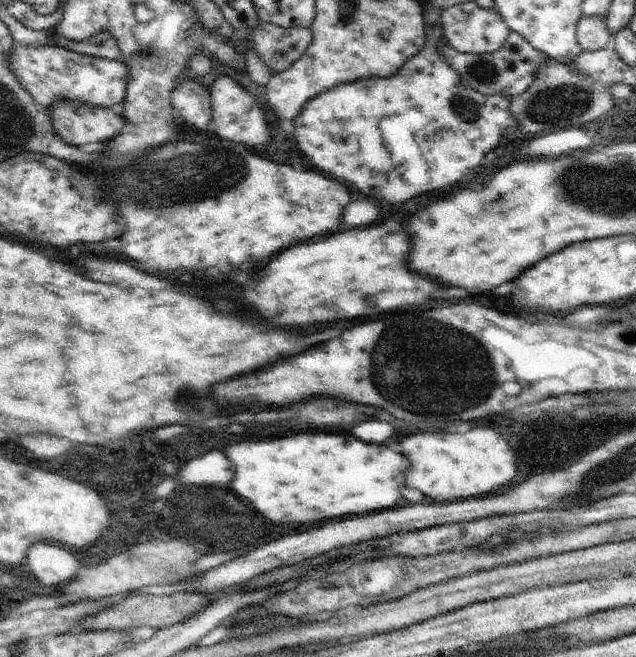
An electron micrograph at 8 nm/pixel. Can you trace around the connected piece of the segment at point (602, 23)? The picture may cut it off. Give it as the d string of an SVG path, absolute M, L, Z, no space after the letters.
M580 16L576 24L577 41L584 52L596 52L612 43L605 16Z

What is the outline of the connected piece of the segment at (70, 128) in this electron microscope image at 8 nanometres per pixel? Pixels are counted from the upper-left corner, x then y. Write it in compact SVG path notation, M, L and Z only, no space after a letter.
M72 100L56 102L45 110L54 132L66 144L86 146L90 142L107 142L126 129L124 118L111 108L96 108Z

